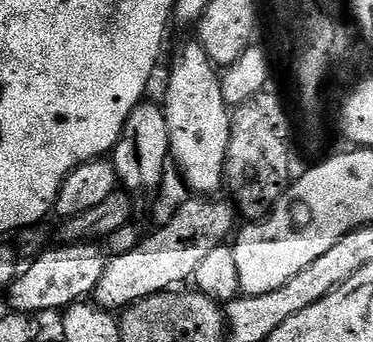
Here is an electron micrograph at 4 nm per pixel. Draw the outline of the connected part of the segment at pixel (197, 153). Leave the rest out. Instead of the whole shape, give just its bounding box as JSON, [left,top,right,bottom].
[163,41,233,196]

